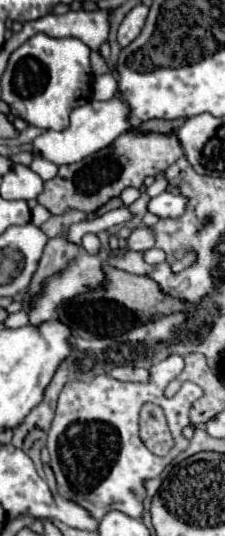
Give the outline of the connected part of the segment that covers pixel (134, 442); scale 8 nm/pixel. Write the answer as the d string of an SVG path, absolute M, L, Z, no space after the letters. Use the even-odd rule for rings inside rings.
M168 357L150 369L148 383L122 383L100 375L92 381L70 381L64 385L56 403L52 427L48 431L50 465L62 497L82 505L96 519L102 519L108 511L142 517L146 497L144 483L158 477L164 467L190 443L182 435L182 429L190 423L188 409L192 401L202 395L202 389L196 383L182 383L176 397L164 397L164 387L174 379L174 375L180 375L182 367L182 357ZM148 401L160 405L168 413L174 447L166 457L152 455L138 437L138 411Z

